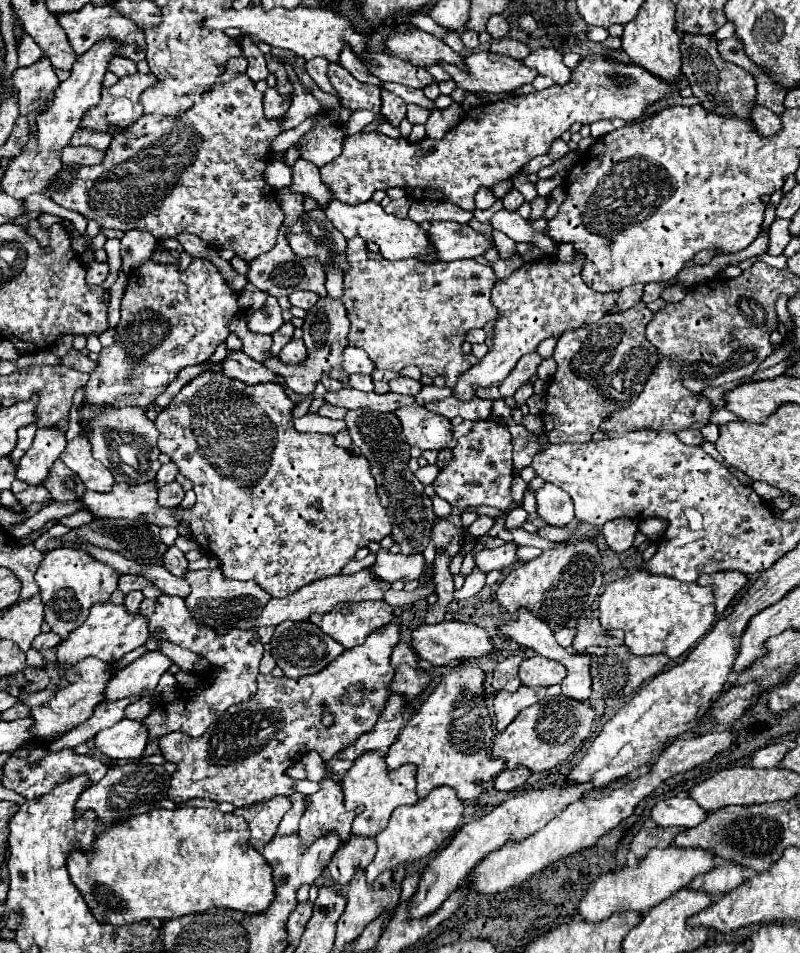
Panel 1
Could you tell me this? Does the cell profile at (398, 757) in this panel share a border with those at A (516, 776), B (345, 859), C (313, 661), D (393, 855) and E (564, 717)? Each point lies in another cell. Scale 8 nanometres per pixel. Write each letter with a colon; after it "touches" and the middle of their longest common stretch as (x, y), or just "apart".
A: touches (497, 776)
B: apart
C: apart
D: touches (447, 786)
E: touches (494, 756)

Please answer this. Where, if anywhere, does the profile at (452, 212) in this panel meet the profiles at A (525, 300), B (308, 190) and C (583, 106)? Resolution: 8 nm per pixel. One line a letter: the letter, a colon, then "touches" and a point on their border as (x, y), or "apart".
A: apart
B: apart
C: touches (443, 200)

